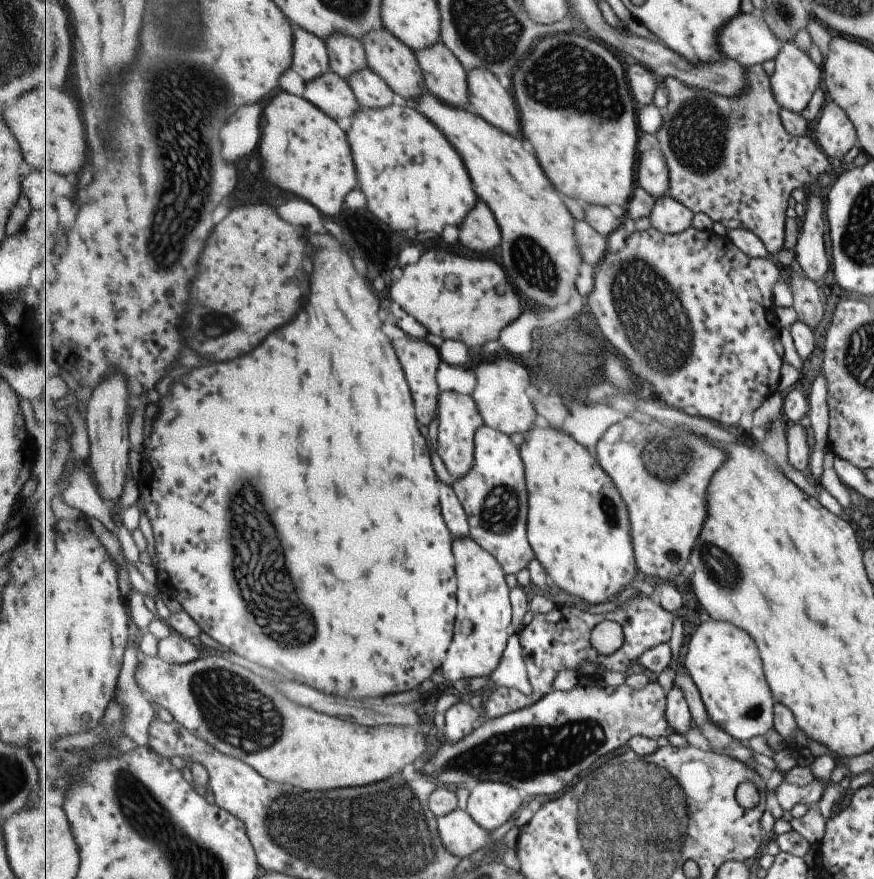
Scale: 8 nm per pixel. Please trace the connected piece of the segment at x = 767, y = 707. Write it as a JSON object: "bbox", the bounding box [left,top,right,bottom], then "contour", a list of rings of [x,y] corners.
{"bbox":[683,621,776,741],"contour":[[[725,621],[702,623],[688,642],[683,669],[699,687],[711,720],[738,741],[766,736],[774,728],[776,698],[755,640]]]}

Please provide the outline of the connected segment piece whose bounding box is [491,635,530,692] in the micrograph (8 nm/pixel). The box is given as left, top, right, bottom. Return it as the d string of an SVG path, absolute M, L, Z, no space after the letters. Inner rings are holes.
M513 635L508 642L502 661L491 676L498 687L517 687L522 691L530 690L527 679L526 662L522 651L519 635Z

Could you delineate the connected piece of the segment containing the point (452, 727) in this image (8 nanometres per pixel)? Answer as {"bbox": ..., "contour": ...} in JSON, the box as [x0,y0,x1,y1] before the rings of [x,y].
{"bbox":[444,701,481,743],"contour":[[[467,701],[453,703],[452,707],[444,713],[446,716],[446,726],[444,729],[447,743],[458,743],[468,737],[474,731],[473,724],[481,715],[480,709],[475,709]]]}

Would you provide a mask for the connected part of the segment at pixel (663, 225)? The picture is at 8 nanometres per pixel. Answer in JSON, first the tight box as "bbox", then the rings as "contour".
{"bbox":[649,195,694,234],"contour":[[[663,195],[656,199],[649,216],[651,226],[667,234],[677,234],[691,228],[694,212],[675,197]]]}

